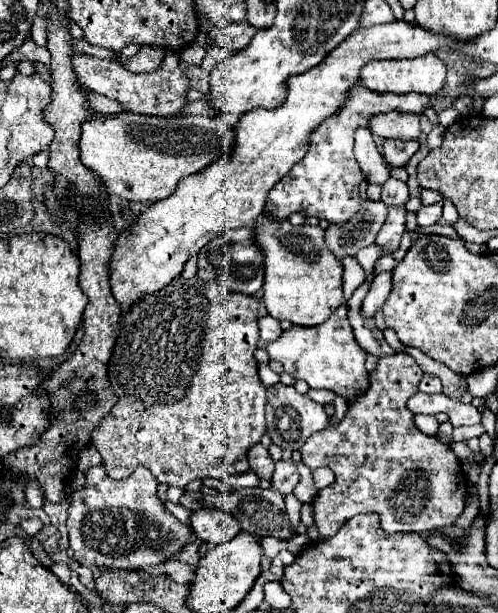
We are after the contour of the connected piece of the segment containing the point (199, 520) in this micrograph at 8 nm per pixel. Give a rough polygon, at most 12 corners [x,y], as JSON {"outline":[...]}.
{"outline":[[199,509],[189,519],[195,535],[221,545],[241,531],[223,509]]}

